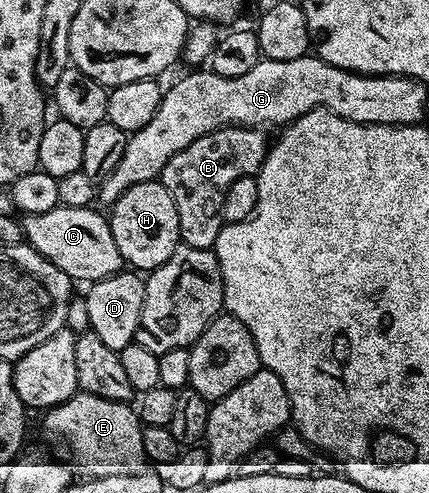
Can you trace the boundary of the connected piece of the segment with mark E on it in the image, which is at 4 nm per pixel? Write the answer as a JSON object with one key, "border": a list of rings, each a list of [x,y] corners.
{"border":[[[78,391],[57,407],[46,409],[42,416],[48,438],[56,440],[81,467],[88,468],[92,477],[144,471],[144,425],[140,424],[139,413],[130,403],[113,402]]]}

